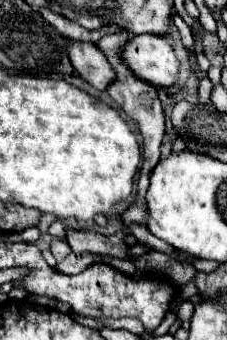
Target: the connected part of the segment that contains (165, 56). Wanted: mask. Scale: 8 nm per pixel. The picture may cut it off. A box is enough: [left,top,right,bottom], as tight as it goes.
[119,34,179,86]

